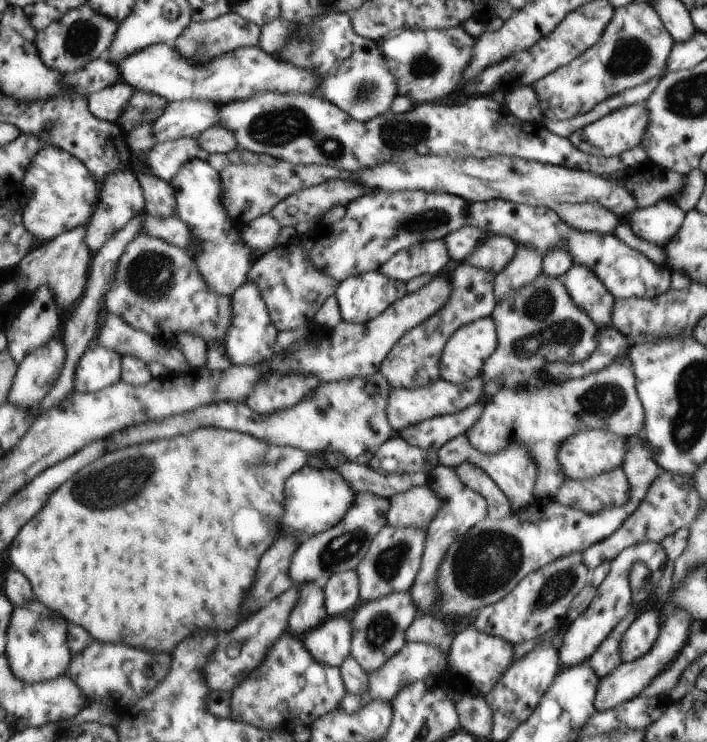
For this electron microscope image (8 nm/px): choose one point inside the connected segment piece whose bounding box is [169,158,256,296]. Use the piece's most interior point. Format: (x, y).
(224, 259)

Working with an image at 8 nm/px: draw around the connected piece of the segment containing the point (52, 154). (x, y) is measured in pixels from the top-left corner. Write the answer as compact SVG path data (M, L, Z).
M45 145L44 150L40 150L18 189L26 226L40 243L88 226L102 200L102 192L103 183L83 159L54 145Z

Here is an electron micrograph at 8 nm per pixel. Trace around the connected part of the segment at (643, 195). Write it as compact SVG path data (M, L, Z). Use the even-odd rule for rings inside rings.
M649 159L642 165L606 174L604 179L628 183L634 192L638 208L647 207L665 199L676 199L685 186L686 178L674 170L663 170Z

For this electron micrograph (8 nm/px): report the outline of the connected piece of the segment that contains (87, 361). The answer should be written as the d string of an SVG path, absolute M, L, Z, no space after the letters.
M100 343L92 346L76 368L76 388L83 393L102 392L123 378L123 358Z

